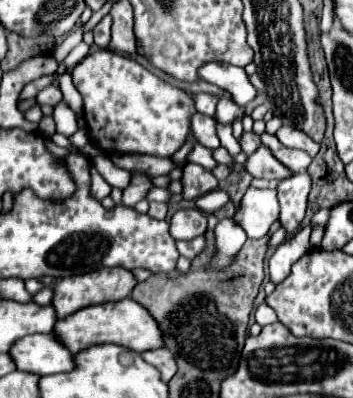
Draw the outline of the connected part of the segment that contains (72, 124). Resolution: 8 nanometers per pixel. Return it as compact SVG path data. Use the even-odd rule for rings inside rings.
M60 101L56 107L54 107L54 121L56 121L56 131L70 137L72 133L78 131L78 119L76 119L76 113L64 103Z

